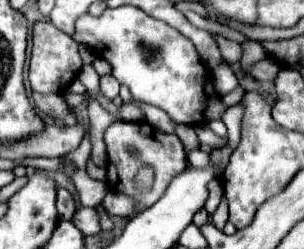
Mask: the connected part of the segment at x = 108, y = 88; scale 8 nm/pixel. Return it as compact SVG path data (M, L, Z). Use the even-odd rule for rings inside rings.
M111 75L101 77L101 93L105 97L109 97L109 99L115 99L117 97L117 81Z

